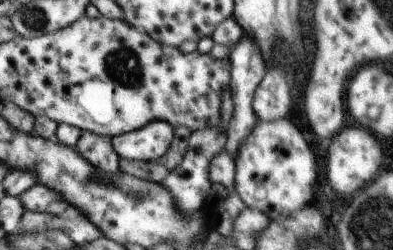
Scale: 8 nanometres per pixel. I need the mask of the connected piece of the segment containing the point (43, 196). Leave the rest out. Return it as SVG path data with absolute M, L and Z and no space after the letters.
M34 184L30 189L20 194L18 199L22 202L25 210L55 216L59 216L70 206L58 192L49 190L40 184Z

